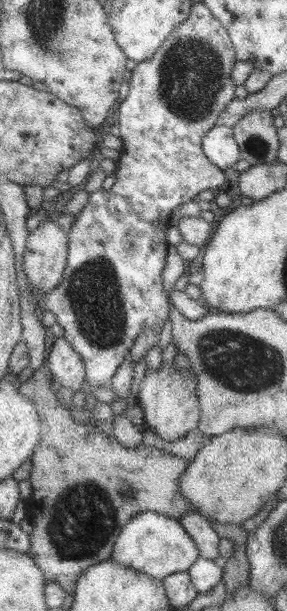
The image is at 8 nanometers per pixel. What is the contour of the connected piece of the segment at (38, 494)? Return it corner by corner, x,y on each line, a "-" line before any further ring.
44,361
31,376
17,386
17,391
36,408
40,418
39,437
30,455
29,495
30,515
34,515
34,529
28,534
28,555
40,568
45,582
57,584
64,594
73,594
73,588
82,570
109,558
120,528
142,511
151,511
177,520
192,512
192,506
180,496
178,479
188,463
180,457
157,448
140,445
122,447
112,436
100,428
74,422
70,409
66,409
51,389
51,377

